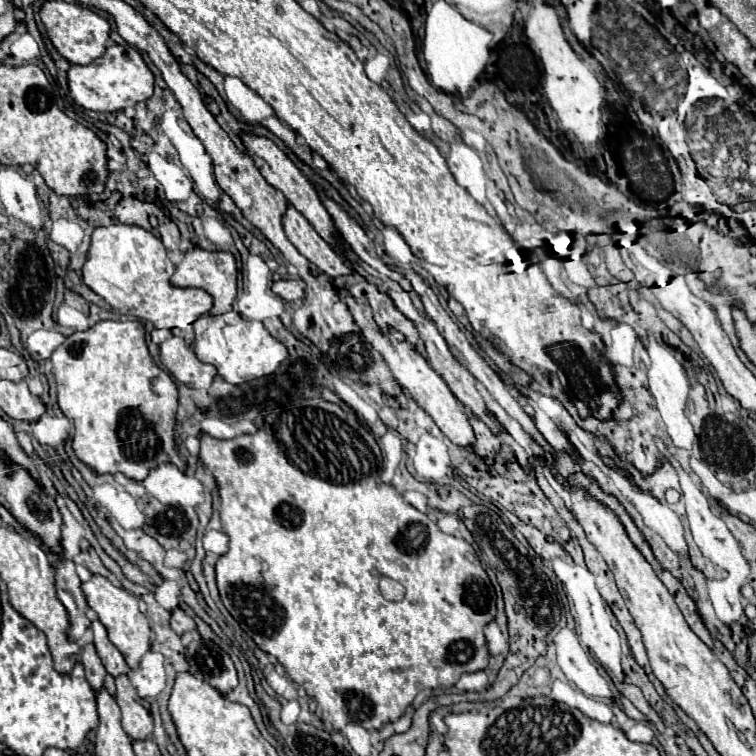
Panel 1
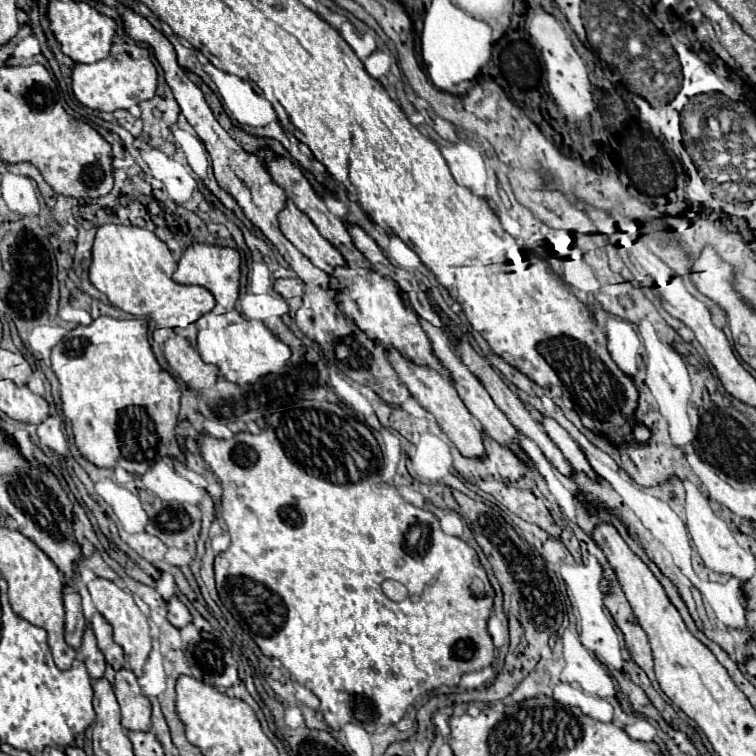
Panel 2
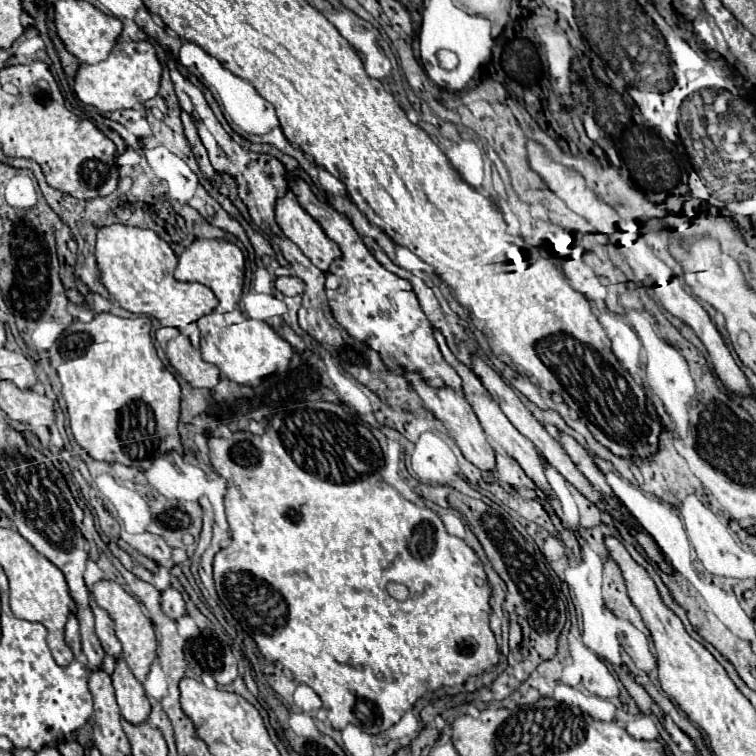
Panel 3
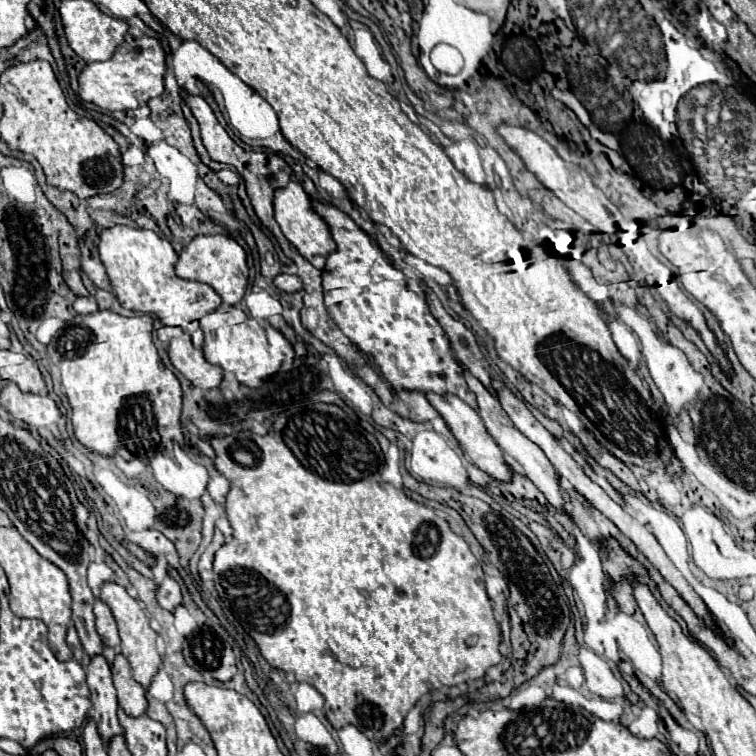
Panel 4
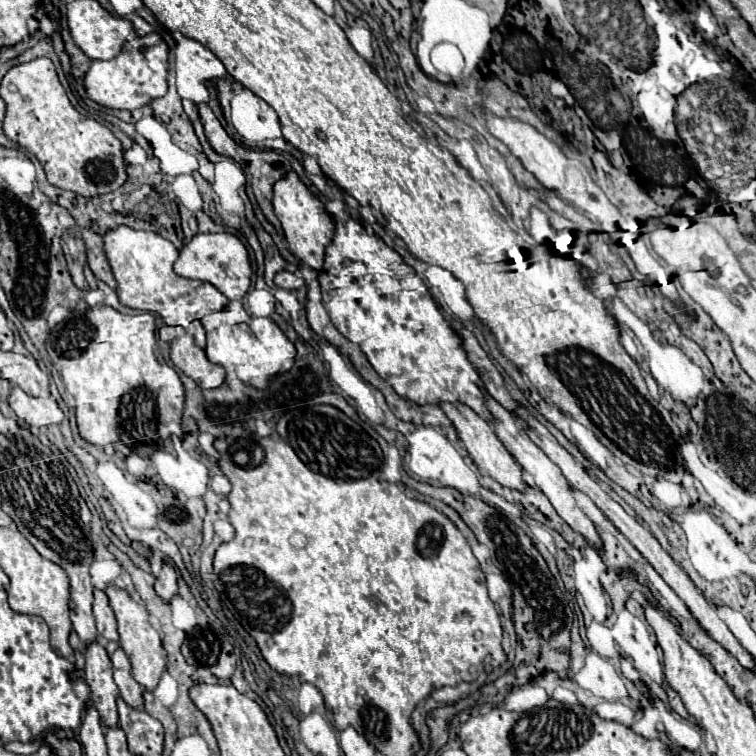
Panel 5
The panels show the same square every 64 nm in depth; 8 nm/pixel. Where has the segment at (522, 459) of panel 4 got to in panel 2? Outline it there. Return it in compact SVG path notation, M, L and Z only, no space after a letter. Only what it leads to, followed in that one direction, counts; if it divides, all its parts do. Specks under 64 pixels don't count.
M420 318L420 324L422 324L422 328L424 328L424 332L428 334L428 338L430 338L430 342L432 342L432 352L436 354L436 358L442 362L442 366L450 372L450 378L452 378L452 384L454 384L454 388L456 388L456 392L458 392L458 396L462 398L462 402L466 404L466 408L470 410L470 414L482 424L482 428L484 428L484 432L488 434L488 436L492 436L498 444L502 444L502 446L506 446L506 448L510 448L510 450L514 450L514 448L518 448L518 436L516 436L516 428L510 424L510 420L504 416L504 412L490 400L490 394L486 392L486 388L482 388L482 384L478 382L478 378L462 364L462 360L458 360L458 356L454 354L454 350L450 348L450 342L448 342L448 338L444 336L444 332L440 330L440 328L436 328L436 326L432 326L430 322L426 322L426 320L422 320Z

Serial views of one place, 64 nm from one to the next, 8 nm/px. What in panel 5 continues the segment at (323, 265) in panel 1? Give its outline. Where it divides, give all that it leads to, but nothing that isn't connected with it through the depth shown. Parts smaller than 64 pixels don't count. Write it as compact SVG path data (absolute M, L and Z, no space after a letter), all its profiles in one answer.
M290 170L278 184L274 184L274 212L282 224L288 248L310 268L322 270L324 250L334 236L334 220L328 214L326 206L314 198L314 194L300 182L294 170Z

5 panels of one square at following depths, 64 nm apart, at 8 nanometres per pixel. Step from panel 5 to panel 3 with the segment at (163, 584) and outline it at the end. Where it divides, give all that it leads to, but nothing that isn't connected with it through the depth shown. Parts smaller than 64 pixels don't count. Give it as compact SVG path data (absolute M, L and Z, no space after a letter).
M168 588L162 592L162 610L166 616L170 616L172 620L180 620L186 614L186 606L184 600L180 596L180 592L176 588Z

